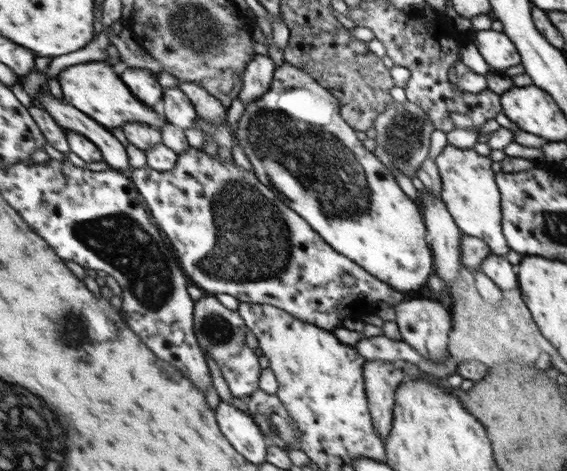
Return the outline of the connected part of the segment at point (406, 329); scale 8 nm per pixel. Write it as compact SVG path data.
M407 297L394 306L396 312L395 322L398 325L402 341L418 350L424 359L442 361L448 355L448 341L450 328L454 328L454 322L450 322L450 312L440 304L436 298Z

